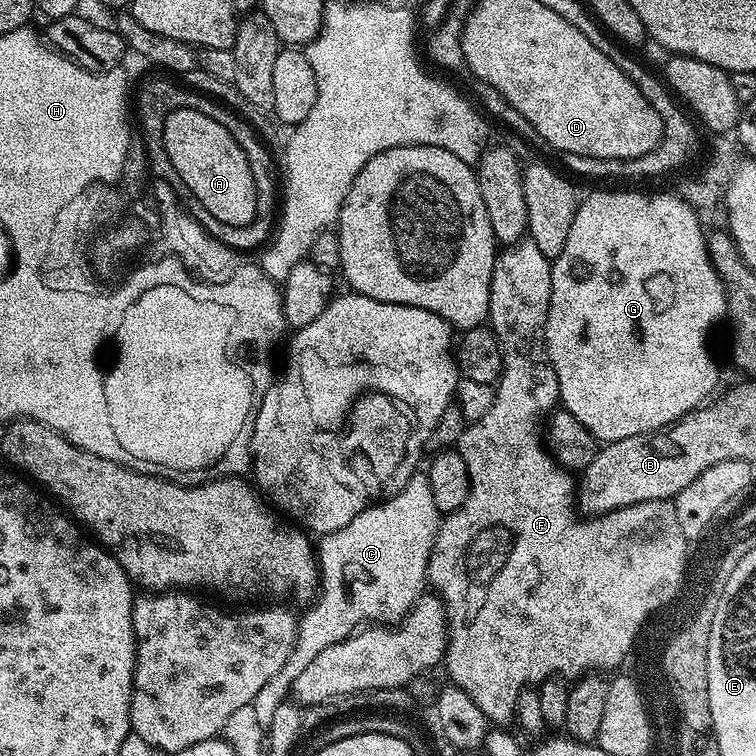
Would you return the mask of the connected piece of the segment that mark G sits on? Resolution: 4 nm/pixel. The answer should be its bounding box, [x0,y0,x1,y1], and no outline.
[546,192,726,441]

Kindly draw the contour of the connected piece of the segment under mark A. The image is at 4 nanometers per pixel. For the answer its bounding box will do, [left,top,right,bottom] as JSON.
[164,107,248,218]

